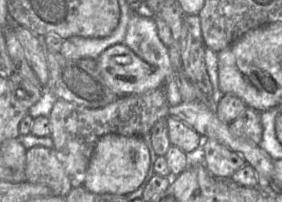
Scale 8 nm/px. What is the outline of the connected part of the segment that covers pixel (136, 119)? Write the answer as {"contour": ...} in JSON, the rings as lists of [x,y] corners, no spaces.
{"contour":[[[165,86],[141,94],[123,96],[104,107],[94,109],[55,100],[47,117],[51,126],[50,137],[53,140],[52,148],[63,165],[70,186],[82,186],[96,143],[102,136],[144,136],[156,123],[168,117],[170,106]]]}

